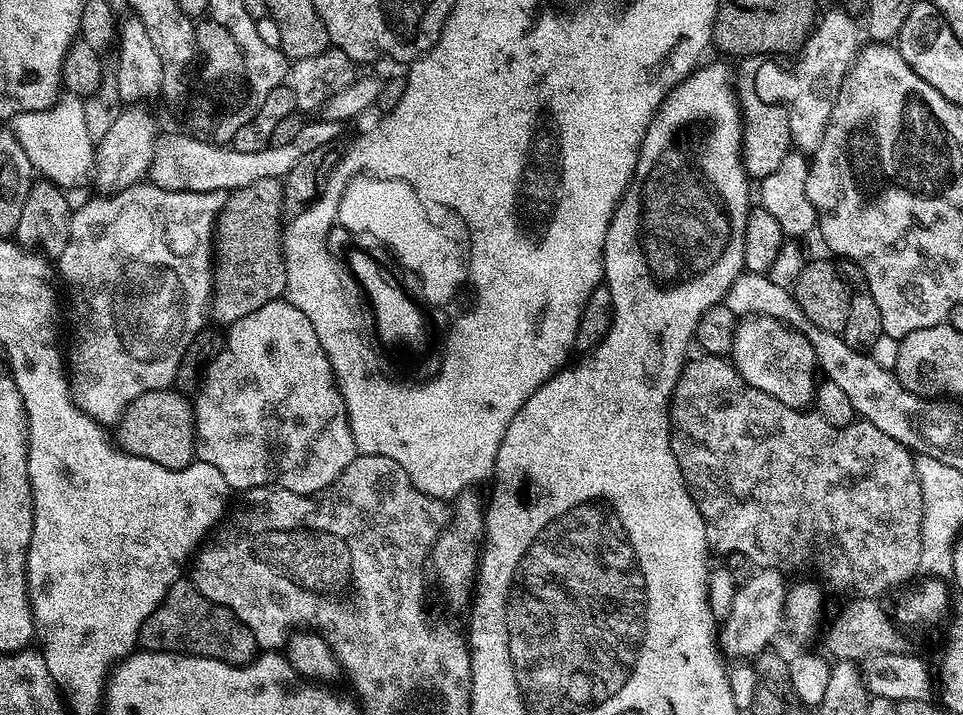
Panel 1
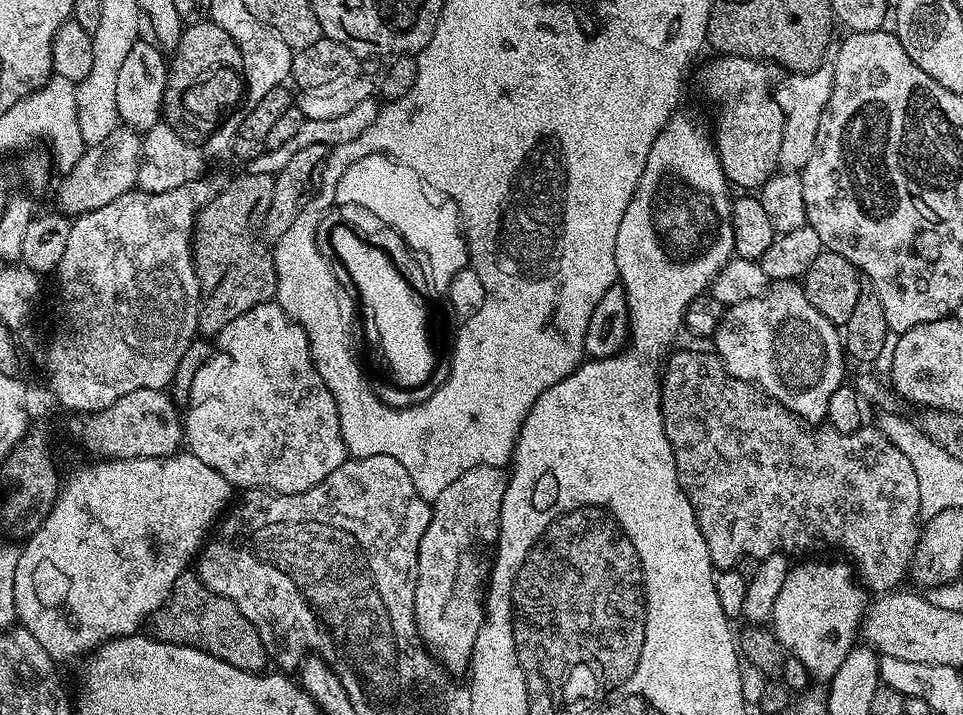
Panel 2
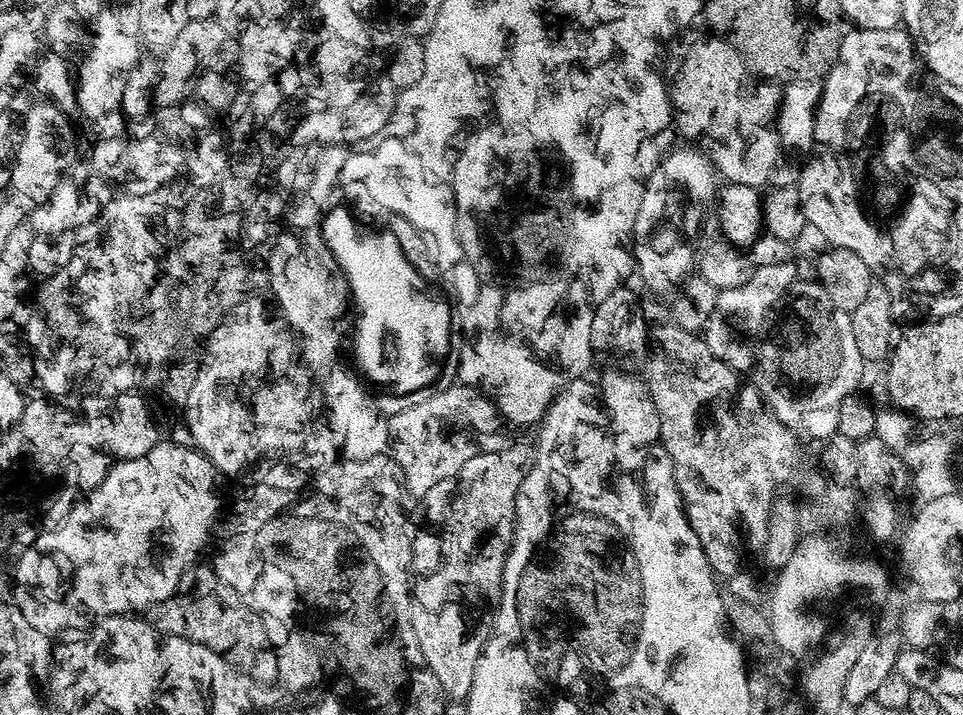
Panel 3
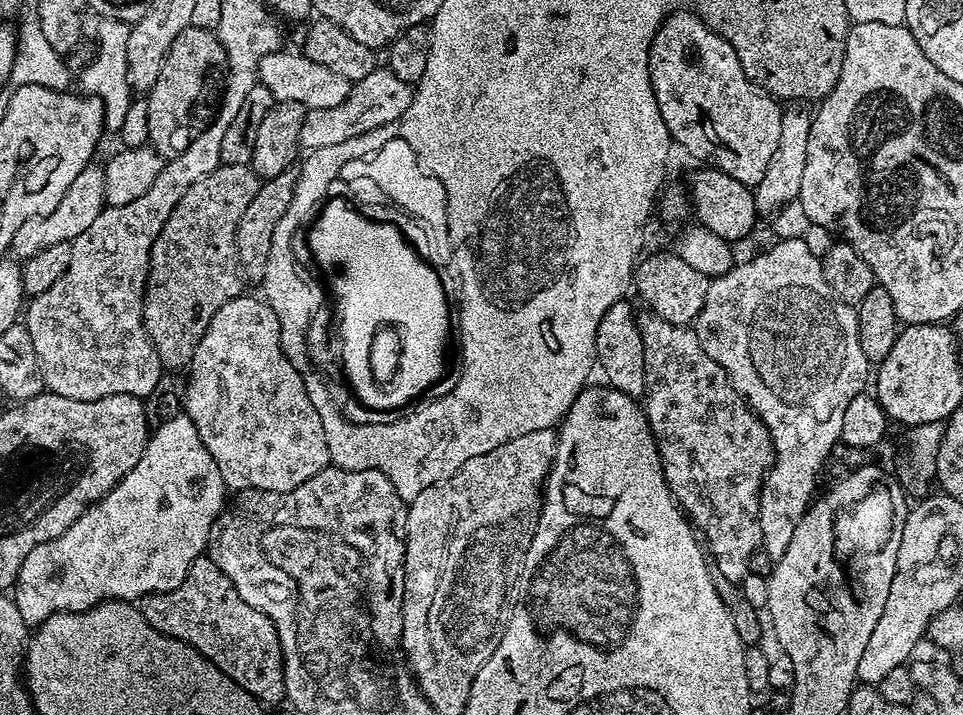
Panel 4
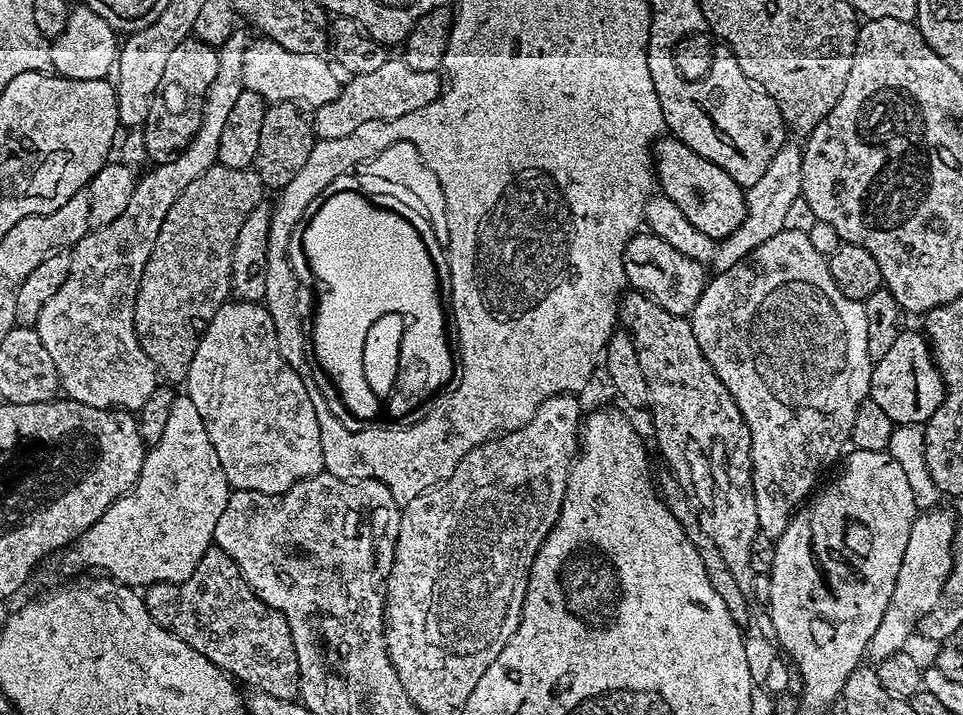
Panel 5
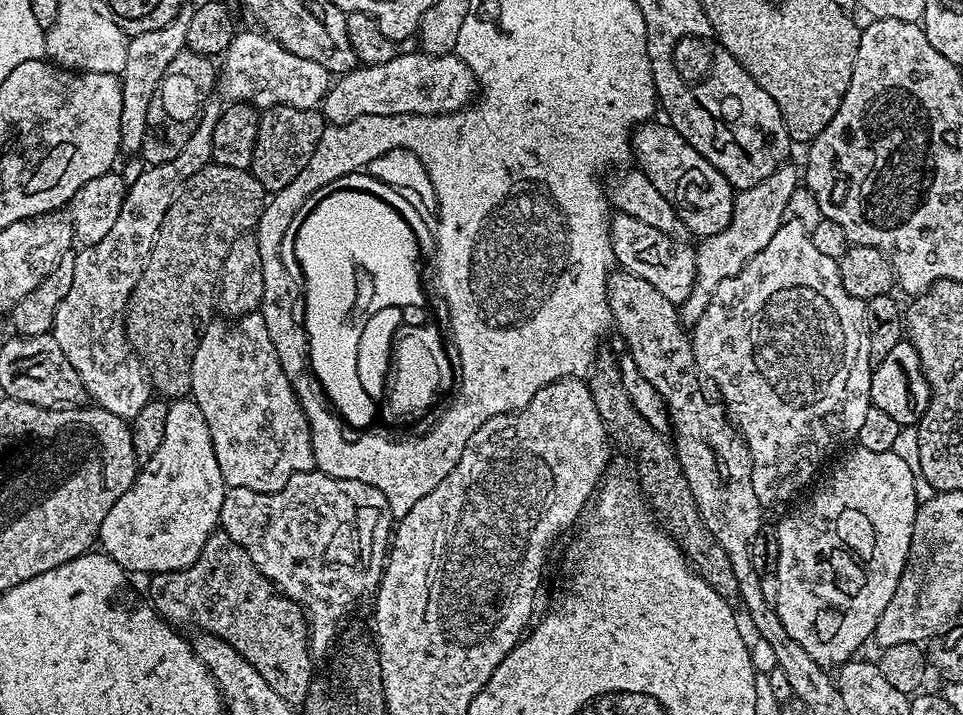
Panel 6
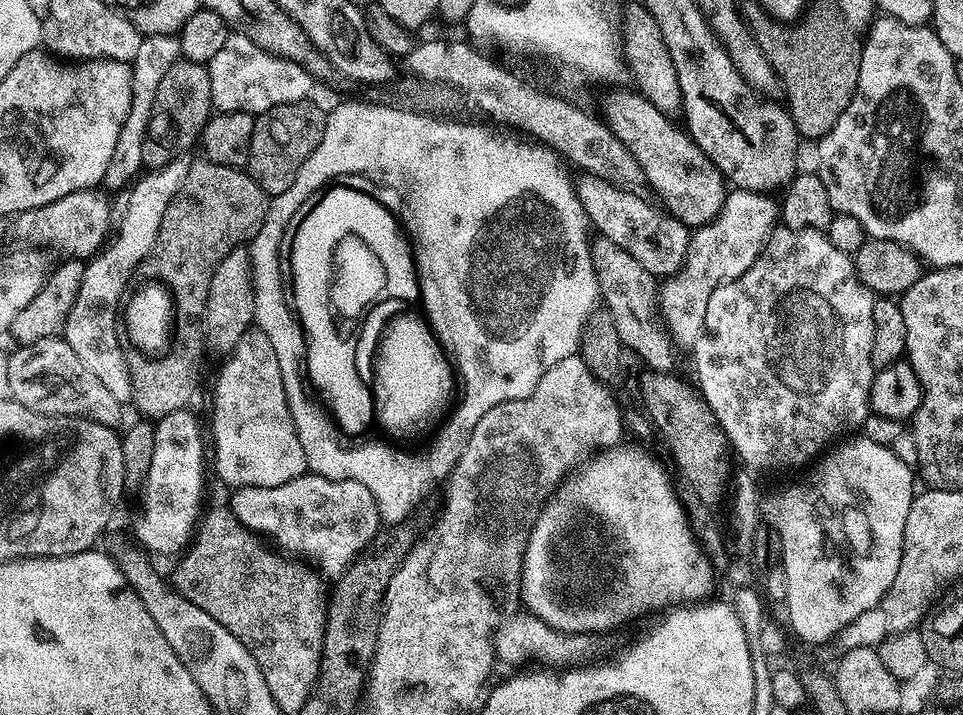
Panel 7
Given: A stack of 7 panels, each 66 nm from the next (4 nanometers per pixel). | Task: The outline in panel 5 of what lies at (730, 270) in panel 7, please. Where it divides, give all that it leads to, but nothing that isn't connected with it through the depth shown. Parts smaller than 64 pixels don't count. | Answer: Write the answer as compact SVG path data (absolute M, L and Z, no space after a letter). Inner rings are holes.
M785 142L782 150L774 154L770 161L770 166L766 166L766 174L754 182L754 186L746 189L744 201L746 202L746 218L742 218L742 226L734 230L725 240L719 241L716 245L716 254L711 260L711 267L716 272L725 272L730 270L740 260L744 260L766 238L774 238L774 234L783 232L785 229L786 213L790 205L796 200L801 199L802 190L802 158L804 157L801 145L799 143Z

